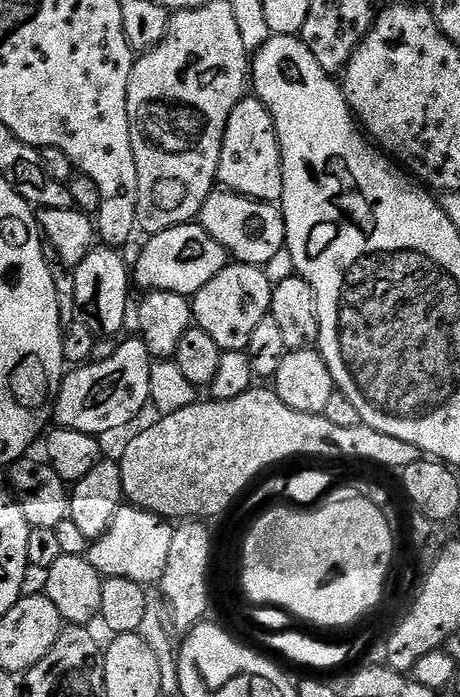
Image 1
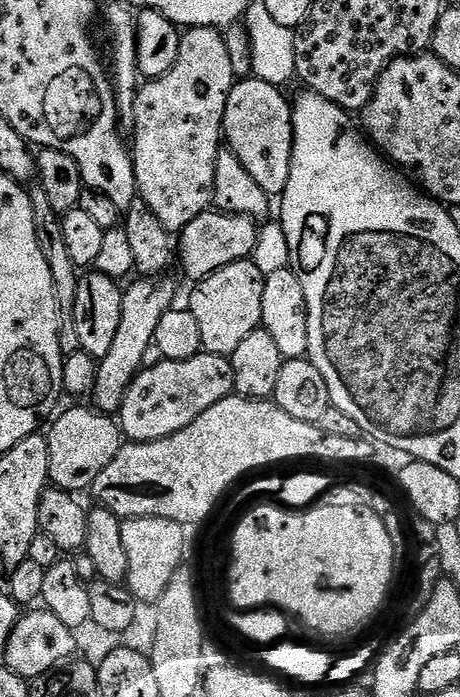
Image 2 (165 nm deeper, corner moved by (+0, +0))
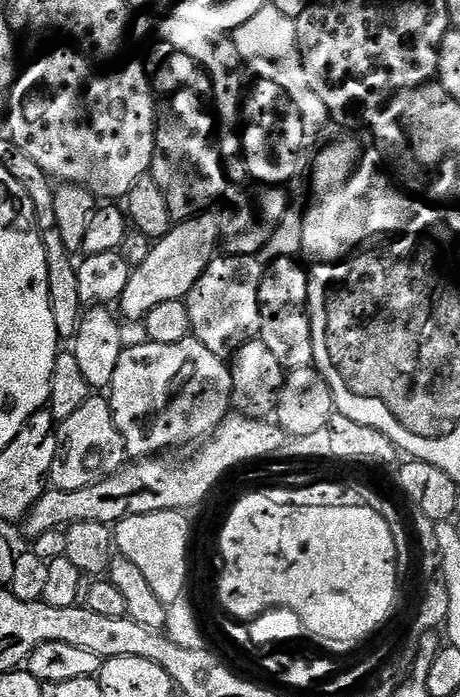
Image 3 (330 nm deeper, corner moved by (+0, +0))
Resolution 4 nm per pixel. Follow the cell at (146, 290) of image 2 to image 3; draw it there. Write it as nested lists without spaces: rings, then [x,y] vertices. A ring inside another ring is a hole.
[[[205,210],[199,216],[173,223],[172,229],[161,240],[153,243],[142,266],[129,271],[126,290],[122,290],[118,301],[121,312],[119,315],[125,321],[142,322],[150,314],[150,310],[166,302],[188,297],[198,278],[202,278],[202,274],[208,269],[208,263],[217,255],[218,245],[222,240],[222,220],[214,213],[215,211]]]

